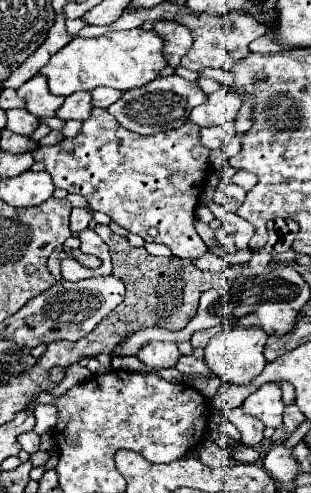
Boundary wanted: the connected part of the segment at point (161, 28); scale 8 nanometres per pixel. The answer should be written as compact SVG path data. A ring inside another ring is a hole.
M156 21L154 23L154 31L162 37L164 41L164 49L162 49L162 55L164 59L168 61L168 65L172 67L178 67L180 65L180 59L182 55L190 49L192 45L192 37L190 37L190 31L176 23L176 21Z

